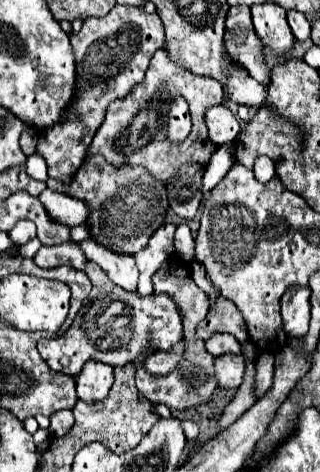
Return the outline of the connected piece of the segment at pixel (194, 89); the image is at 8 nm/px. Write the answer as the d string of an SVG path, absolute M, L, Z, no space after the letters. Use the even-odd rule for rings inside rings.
M159 49L149 63L145 79L139 85L135 85L135 89L127 97L117 99L109 105L105 121L99 127L89 147L89 155L103 155L107 157L107 161L111 161L111 165L143 165L155 179L169 181L171 177L175 177L175 173L183 165L191 165L191 163L207 165L209 163L209 157L215 147L205 145L207 125L203 117L209 107L219 105L219 103L223 103L223 87L217 79L193 75L191 71L171 61L165 49ZM177 97L183 97L189 103L193 127L185 141L171 143L167 141L167 127L165 127L167 111L163 105L169 105ZM141 111L147 111L147 123L143 127L137 125L137 117Z

